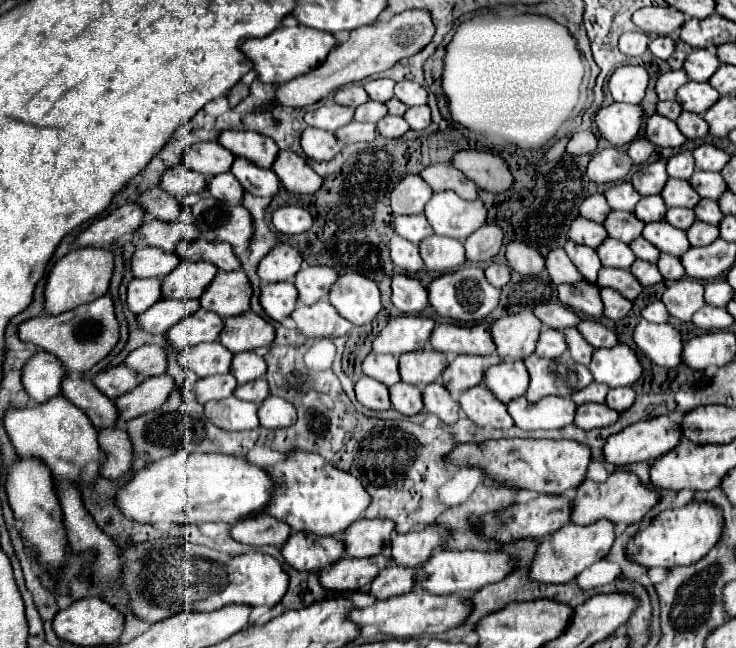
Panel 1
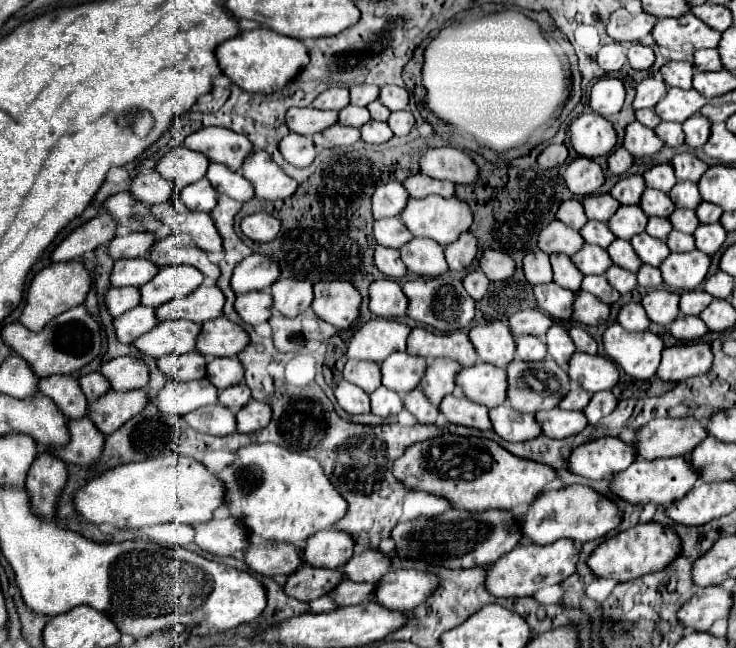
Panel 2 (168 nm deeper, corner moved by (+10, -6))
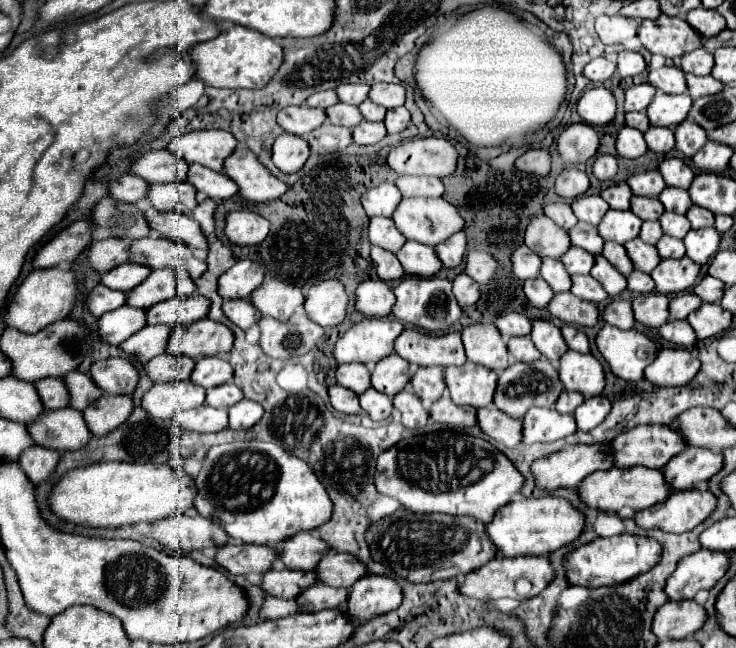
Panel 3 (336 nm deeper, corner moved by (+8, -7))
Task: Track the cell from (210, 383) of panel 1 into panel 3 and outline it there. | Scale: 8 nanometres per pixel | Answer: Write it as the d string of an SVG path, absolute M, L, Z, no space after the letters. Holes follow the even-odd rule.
M174 380L154 384L142 398L142 408L160 420L170 420L180 410L190 410L204 404L206 390L192 380Z

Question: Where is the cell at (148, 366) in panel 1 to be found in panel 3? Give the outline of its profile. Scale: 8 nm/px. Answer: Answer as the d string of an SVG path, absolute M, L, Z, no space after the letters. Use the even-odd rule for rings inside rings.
M108 358L94 362L90 376L108 394L132 394L140 380L138 370L128 358Z

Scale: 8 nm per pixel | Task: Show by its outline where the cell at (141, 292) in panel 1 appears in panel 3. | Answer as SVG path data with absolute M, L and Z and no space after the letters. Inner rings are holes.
M98 284L88 296L88 308L96 318L100 318L102 314L116 310L124 304L126 304L126 294L112 290L112 288L106 288L104 284Z

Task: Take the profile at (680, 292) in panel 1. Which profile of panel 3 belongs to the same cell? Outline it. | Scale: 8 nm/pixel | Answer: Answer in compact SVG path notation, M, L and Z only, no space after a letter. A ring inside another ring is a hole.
M652 292L652 294L636 296L632 300L632 310L638 322L652 328L660 328L660 324L668 320L668 304L670 304L670 298L666 294Z

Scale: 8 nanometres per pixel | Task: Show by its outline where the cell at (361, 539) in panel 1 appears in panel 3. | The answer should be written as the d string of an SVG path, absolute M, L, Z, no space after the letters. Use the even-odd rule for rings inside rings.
M298 532L280 544L280 562L292 570L316 568L330 548L312 532Z

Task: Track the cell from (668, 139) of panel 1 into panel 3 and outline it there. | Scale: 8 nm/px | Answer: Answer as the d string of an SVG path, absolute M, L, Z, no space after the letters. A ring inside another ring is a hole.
M624 126L618 134L616 150L622 158L638 158L648 152L648 144L646 144L642 132L636 132L636 128Z

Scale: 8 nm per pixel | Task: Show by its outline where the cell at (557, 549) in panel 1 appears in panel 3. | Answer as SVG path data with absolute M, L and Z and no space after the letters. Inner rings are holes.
M500 556L490 560L486 566L478 568L476 572L470 572L466 576L466 580L460 586L460 592L472 598L480 598L480 600L500 600L500 598L534 598L538 596L552 580L554 580L556 572L552 568L550 558L544 556L516 556L516 558L508 558L508 556Z

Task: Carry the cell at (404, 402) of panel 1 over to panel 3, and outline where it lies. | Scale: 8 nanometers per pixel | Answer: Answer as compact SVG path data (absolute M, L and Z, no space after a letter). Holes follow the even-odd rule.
M368 388L360 394L360 406L370 414L372 420L386 420L392 414L392 400L374 388Z

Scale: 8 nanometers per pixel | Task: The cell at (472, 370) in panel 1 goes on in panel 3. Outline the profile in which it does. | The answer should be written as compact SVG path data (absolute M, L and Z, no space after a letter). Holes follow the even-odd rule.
M440 366L418 368L414 372L410 384L412 384L416 396L422 400L422 404L424 406L430 406L446 390L446 384L444 384L444 368L440 368Z

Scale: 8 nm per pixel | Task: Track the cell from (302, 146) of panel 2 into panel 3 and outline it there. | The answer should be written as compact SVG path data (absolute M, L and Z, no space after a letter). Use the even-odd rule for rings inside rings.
M282 134L272 148L272 160L282 172L298 172L310 156L310 146L304 138L294 134Z

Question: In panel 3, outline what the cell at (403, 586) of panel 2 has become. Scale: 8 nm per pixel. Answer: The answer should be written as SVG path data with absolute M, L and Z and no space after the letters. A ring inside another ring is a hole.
M366 574L350 588L346 614L362 622L374 614L380 616L396 610L402 600L402 588L394 578L384 574Z

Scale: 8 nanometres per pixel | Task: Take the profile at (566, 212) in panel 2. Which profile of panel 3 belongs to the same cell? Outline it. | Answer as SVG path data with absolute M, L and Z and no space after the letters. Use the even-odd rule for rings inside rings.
M568 202L548 204L548 206L544 208L544 214L546 214L548 218L552 218L552 220L554 220L560 228L564 228L564 230L570 230L570 228L576 226L576 222L578 222L578 218L574 216L574 212L572 212L572 208L570 208Z

